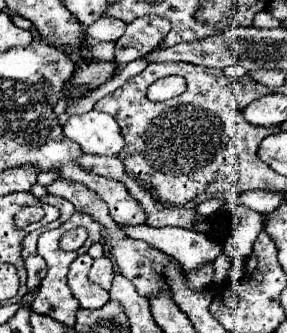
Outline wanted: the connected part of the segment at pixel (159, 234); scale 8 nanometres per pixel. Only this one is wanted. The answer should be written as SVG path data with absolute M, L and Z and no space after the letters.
M148 224L124 228L130 238L144 240L146 244L176 258L184 270L194 270L206 262L216 260L220 244L208 240L204 234L184 228L152 228Z

